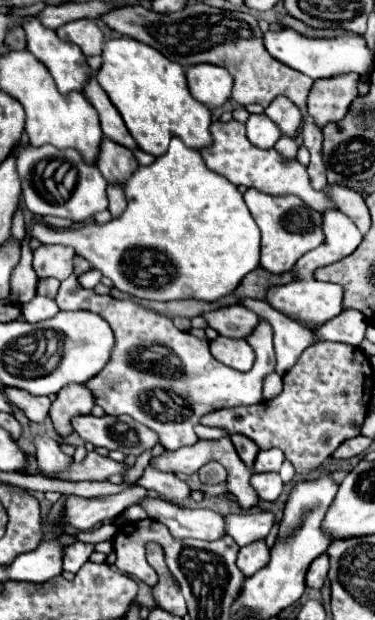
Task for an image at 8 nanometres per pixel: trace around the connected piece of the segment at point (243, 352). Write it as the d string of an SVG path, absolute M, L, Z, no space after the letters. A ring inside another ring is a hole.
M218 336L216 340L210 342L210 352L212 356L240 372L246 372L254 364L254 350L246 340L234 340L234 338L222 338Z

